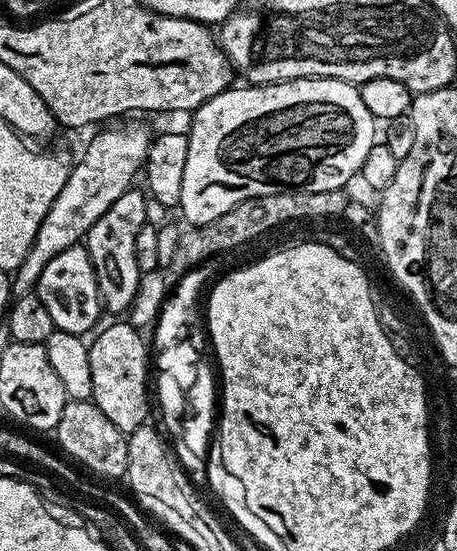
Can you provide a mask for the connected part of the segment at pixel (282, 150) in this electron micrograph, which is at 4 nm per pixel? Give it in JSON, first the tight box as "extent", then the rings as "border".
{"extent":[177,78,377,225],"border":[[[304,78],[286,80],[284,84],[242,87],[226,88],[196,108],[190,117],[189,158],[185,158],[185,178],[181,178],[181,198],[177,205],[188,225],[213,222],[221,214],[229,214],[233,206],[265,194],[346,189],[347,183],[360,175],[365,154],[377,142],[375,117],[365,110],[358,87],[344,80]]]}

